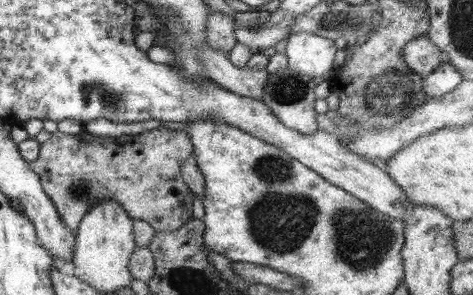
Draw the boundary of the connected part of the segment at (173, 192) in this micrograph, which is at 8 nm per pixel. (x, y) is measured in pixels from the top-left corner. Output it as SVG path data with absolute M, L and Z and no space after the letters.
M159 127L133 135L100 137L82 129L78 134L57 130L50 139L40 144L39 156L30 162L31 169L40 176L44 192L50 197L62 222L76 232L80 222L98 200L112 198L122 205L130 218L148 222L157 232L173 232L192 219L192 193L182 179L180 167L193 153L188 132Z

